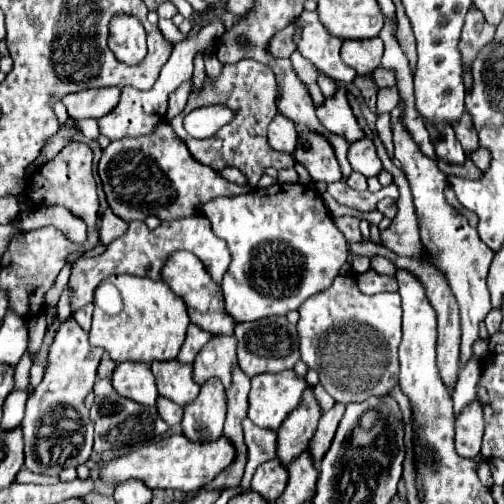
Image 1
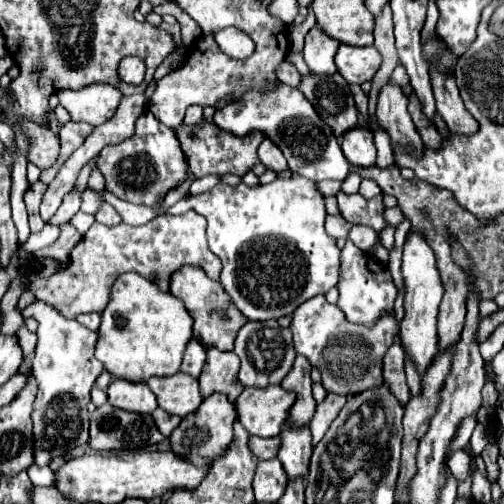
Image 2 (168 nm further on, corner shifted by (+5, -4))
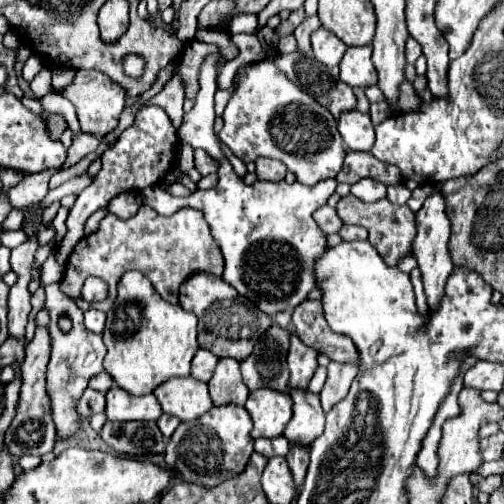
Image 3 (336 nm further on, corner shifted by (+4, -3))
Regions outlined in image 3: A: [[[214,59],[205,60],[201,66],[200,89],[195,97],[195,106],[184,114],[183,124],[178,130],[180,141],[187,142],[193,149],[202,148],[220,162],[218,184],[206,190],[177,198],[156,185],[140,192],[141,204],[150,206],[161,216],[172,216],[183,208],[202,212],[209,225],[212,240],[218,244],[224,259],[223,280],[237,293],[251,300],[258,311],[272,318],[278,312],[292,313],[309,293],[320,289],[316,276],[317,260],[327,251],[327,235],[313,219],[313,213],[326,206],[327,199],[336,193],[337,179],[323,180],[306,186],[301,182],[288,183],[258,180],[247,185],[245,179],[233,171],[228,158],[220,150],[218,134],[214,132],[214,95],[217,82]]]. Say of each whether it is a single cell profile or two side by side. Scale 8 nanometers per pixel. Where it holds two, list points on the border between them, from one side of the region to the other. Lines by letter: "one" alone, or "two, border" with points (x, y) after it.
A: one

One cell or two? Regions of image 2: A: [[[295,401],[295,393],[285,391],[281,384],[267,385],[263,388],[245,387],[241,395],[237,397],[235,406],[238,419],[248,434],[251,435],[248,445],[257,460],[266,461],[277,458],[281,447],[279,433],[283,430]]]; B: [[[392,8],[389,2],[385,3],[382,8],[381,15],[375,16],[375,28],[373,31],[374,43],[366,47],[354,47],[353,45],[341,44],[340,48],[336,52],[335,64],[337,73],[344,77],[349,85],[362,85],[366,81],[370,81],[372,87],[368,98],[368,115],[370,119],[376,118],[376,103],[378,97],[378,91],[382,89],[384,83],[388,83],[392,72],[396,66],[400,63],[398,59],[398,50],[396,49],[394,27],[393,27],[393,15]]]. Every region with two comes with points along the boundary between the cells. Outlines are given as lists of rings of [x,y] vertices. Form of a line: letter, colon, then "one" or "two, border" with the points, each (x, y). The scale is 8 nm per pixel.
A: two, border (251, 436), (265, 437), (278, 436)
B: two, border (372, 45), (377, 49), (382, 59), (371, 78), (371, 82)

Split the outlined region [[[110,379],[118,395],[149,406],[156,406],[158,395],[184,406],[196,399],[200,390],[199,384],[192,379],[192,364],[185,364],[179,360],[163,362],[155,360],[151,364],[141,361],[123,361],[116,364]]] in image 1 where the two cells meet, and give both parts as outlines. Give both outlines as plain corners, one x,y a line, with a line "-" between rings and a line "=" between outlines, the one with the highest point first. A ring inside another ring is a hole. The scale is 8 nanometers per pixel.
155,360
150,367
155,377
158,395
182,406
197,398
200,386
192,379
192,364
185,364
179,360
=
123,361
116,364
110,379
118,395
141,405
156,406
158,389
150,364
141,361

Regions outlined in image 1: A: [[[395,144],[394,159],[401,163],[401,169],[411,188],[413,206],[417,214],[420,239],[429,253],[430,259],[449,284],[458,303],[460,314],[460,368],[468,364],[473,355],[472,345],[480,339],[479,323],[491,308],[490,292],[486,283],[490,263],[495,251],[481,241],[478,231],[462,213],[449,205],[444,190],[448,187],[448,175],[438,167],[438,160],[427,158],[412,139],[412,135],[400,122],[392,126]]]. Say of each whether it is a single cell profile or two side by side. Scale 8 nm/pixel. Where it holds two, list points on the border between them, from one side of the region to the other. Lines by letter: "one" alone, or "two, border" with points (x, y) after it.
A: one

